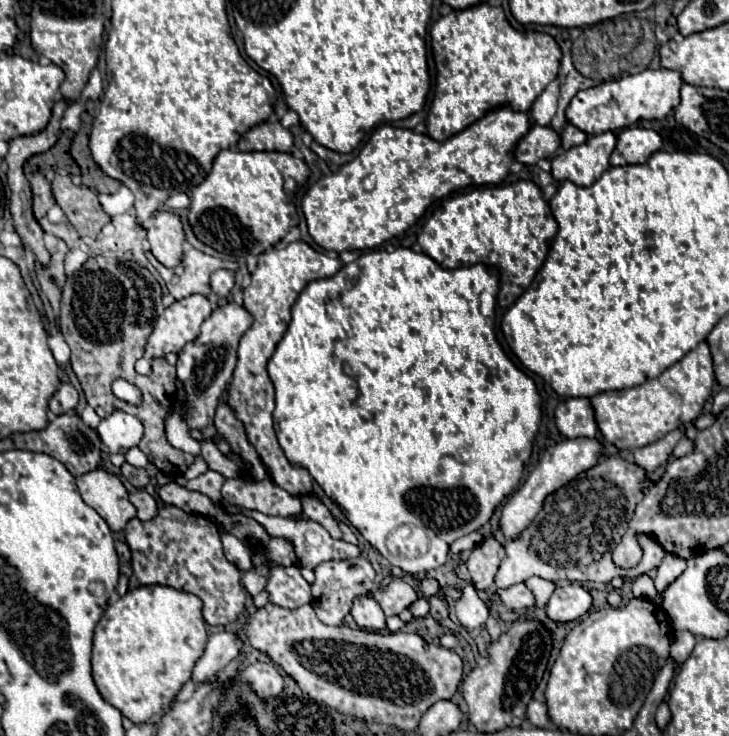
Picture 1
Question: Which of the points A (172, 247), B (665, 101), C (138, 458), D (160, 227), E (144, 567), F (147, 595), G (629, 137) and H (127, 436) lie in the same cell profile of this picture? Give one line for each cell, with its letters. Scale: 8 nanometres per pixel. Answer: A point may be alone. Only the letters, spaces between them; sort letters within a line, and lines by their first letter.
A D
B
C
E
F
G
H

